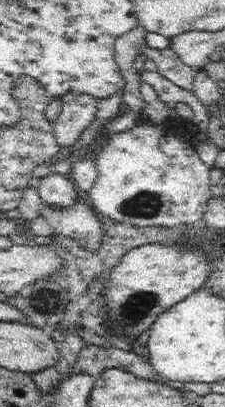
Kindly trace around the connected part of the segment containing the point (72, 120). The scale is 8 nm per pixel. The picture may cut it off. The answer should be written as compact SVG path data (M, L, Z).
M75 90L63 94L59 117L53 120L53 134L61 148L73 146L95 120L99 99Z

